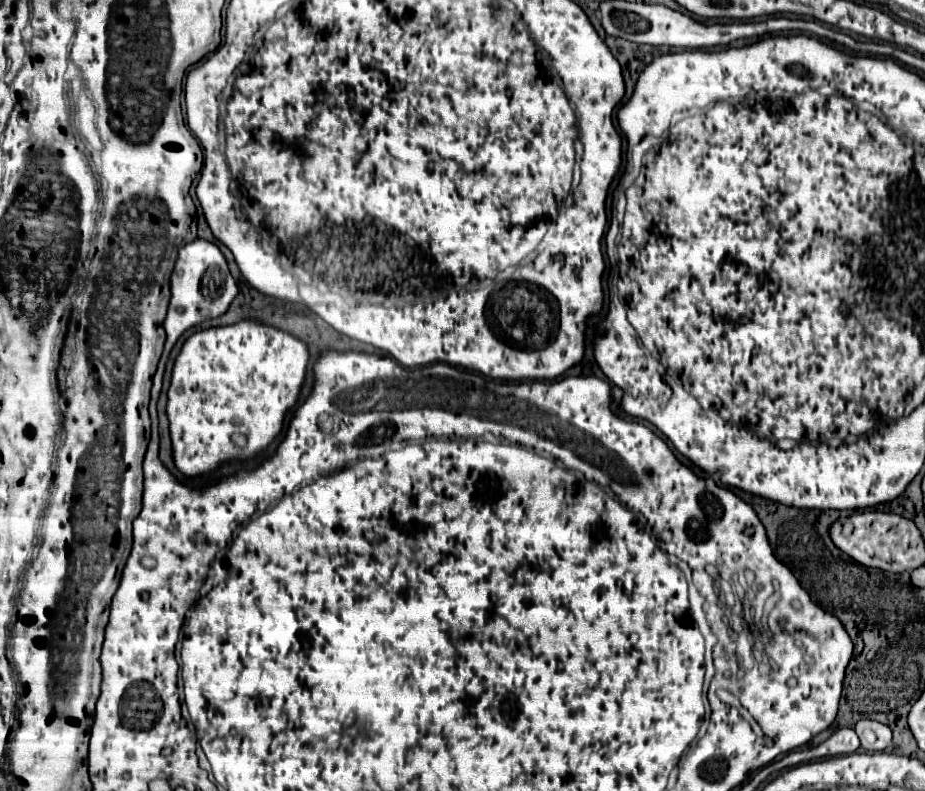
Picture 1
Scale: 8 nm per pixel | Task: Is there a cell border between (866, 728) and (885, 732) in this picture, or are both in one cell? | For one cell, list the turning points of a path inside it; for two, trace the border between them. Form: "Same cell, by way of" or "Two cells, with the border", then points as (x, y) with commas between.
Same cell, by way of (878, 726)

